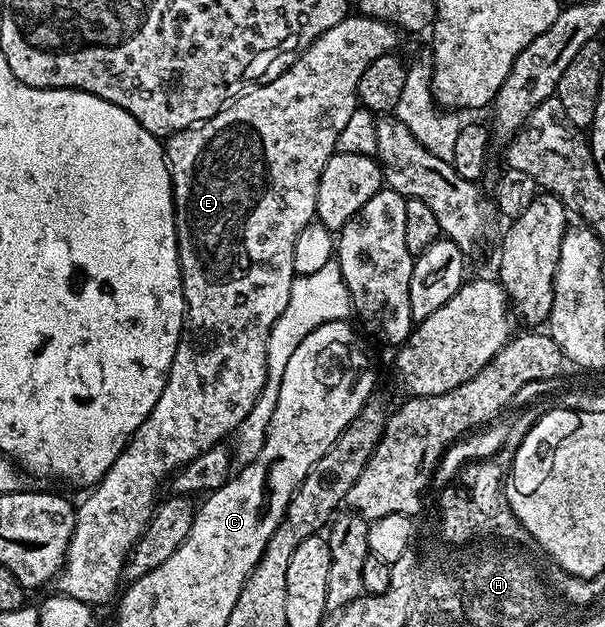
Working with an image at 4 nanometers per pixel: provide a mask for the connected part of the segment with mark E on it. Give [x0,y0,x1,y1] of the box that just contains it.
[55,16,398,604]

